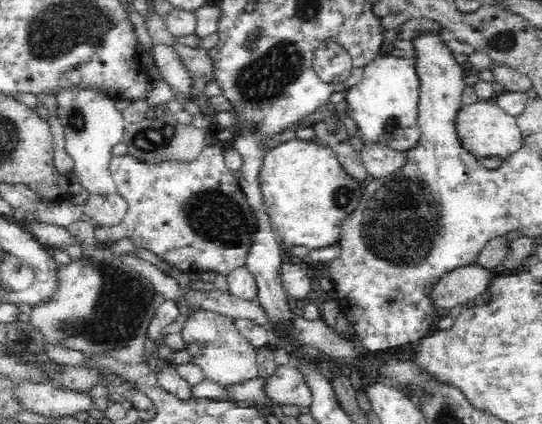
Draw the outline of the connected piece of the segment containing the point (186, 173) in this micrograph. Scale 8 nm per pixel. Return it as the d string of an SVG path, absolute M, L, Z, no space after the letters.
M207 142L199 158L191 162L175 159L143 162L130 154L114 157L110 162L110 171L116 181L116 191L128 202L128 211L123 221L109 227L111 241L128 238L137 248L153 251L171 267L176 266L187 274L213 272L227 276L235 269L245 267L254 244L254 233L258 231L258 218L239 186L239 179L235 179L226 167L225 152L226 147Z

